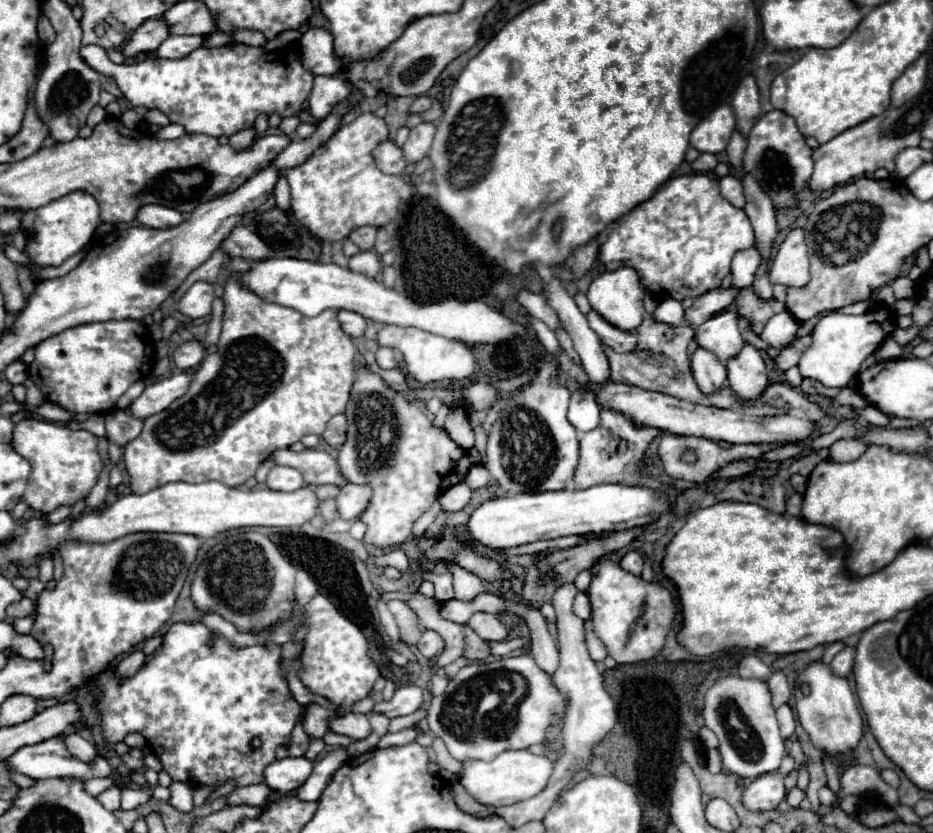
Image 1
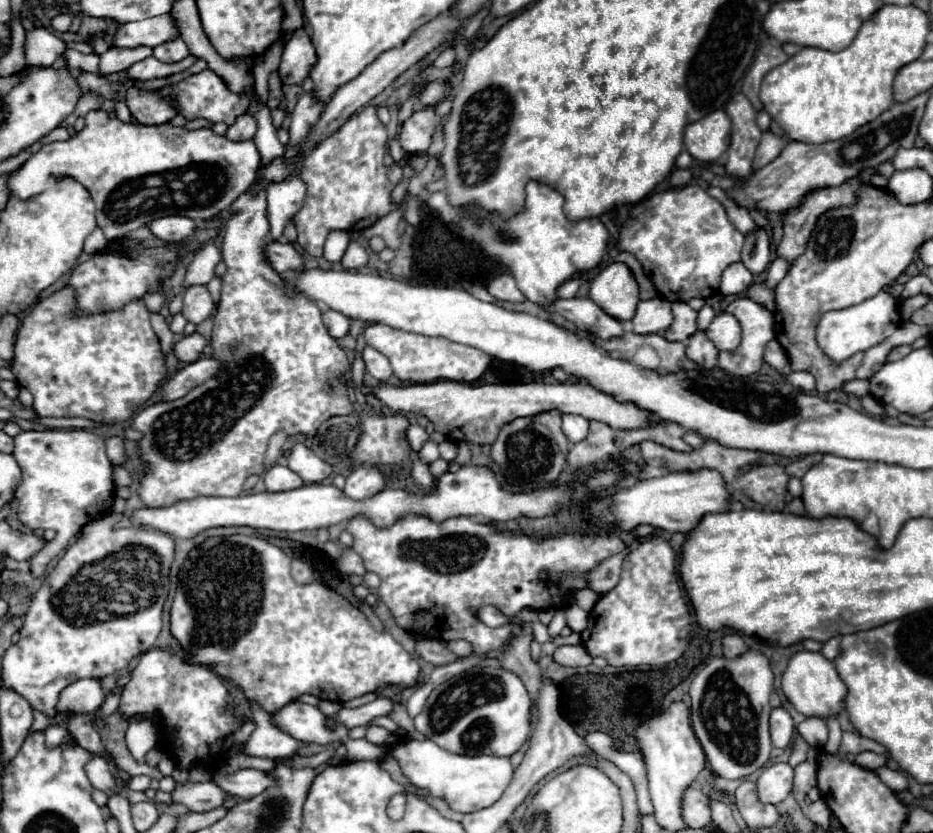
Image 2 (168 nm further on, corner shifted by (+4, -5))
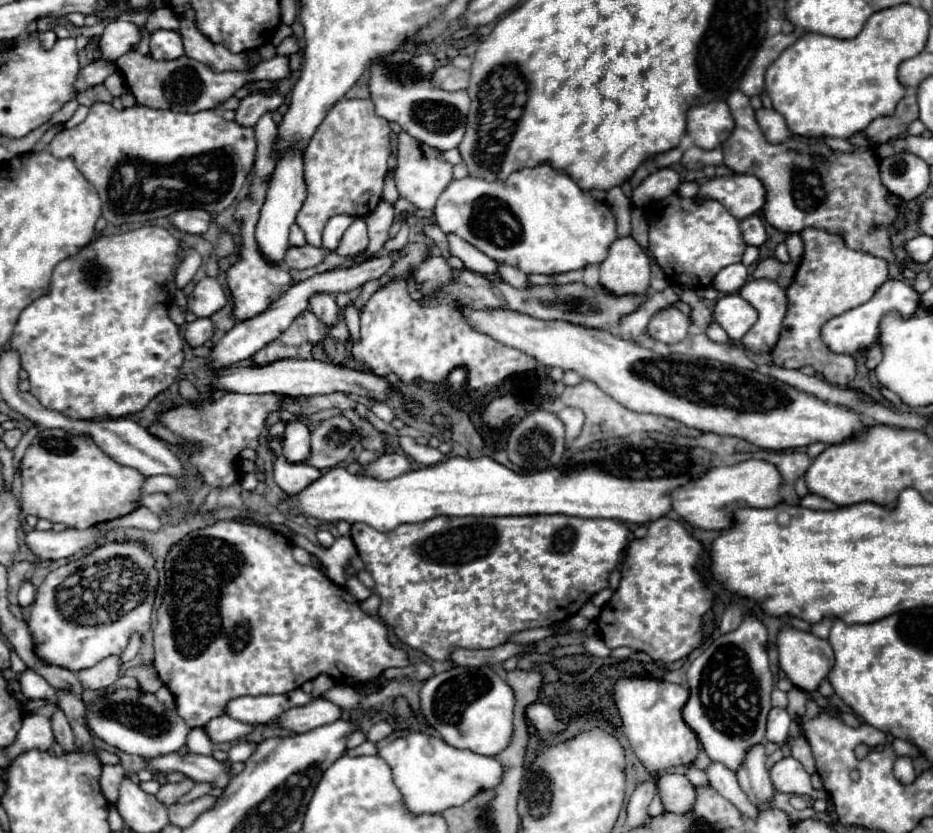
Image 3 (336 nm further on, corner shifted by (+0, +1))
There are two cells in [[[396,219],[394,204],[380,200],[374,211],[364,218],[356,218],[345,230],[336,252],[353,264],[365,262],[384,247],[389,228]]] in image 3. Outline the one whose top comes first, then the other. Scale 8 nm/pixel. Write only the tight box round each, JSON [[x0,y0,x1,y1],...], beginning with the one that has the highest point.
[[353,200,396,264],[336,218,369,260]]

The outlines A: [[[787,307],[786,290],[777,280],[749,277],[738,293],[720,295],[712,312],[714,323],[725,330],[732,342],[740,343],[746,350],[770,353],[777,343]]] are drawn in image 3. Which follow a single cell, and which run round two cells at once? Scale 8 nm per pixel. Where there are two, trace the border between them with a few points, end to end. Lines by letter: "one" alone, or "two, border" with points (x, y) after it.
A: two, border (738, 291), (758, 314), (756, 320), (739, 342)

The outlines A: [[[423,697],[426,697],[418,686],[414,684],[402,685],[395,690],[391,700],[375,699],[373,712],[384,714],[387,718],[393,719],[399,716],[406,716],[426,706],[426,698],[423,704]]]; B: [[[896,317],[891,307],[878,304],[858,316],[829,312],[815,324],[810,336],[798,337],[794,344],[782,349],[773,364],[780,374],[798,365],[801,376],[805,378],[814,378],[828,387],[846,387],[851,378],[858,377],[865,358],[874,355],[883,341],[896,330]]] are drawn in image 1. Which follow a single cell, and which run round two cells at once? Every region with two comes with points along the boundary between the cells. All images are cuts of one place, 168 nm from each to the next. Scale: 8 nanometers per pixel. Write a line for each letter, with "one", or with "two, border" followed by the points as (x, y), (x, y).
A: one
B: two, border (810, 336), (811, 342), (798, 360), (798, 364)

